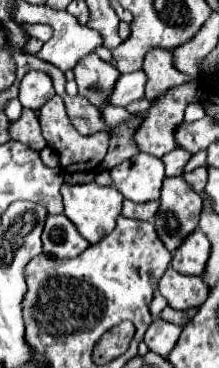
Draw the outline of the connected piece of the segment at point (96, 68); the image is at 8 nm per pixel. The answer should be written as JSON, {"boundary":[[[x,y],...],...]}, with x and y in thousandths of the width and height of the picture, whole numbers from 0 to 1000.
{"boundary":[[[434,144],[361,160],[333,193],[342,193],[342,220],[361,231],[361,258],[470,291],[489,280],[489,258],[507,253],[543,209],[543,193],[507,171],[452,160]]]}

